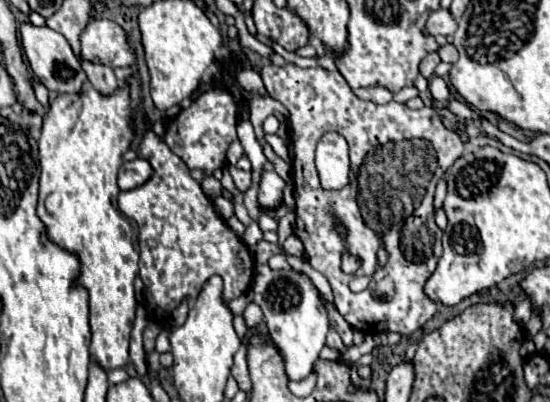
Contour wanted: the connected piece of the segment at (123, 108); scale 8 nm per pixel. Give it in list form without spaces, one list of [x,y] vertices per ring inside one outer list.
[[[85,81],[79,95],[59,95],[51,103],[38,140],[41,174],[37,217],[43,221],[47,237],[55,245],[77,255],[81,261],[77,285],[89,291],[89,321],[93,333],[91,357],[105,371],[123,369],[129,363],[129,335],[133,329],[137,305],[133,279],[139,271],[139,251],[133,247],[132,225],[121,215],[115,203],[115,197],[120,192],[117,187],[117,171],[123,163],[121,155],[129,149],[133,137],[129,109],[131,99],[125,85],[119,87],[111,97],[103,97],[89,81]]]

